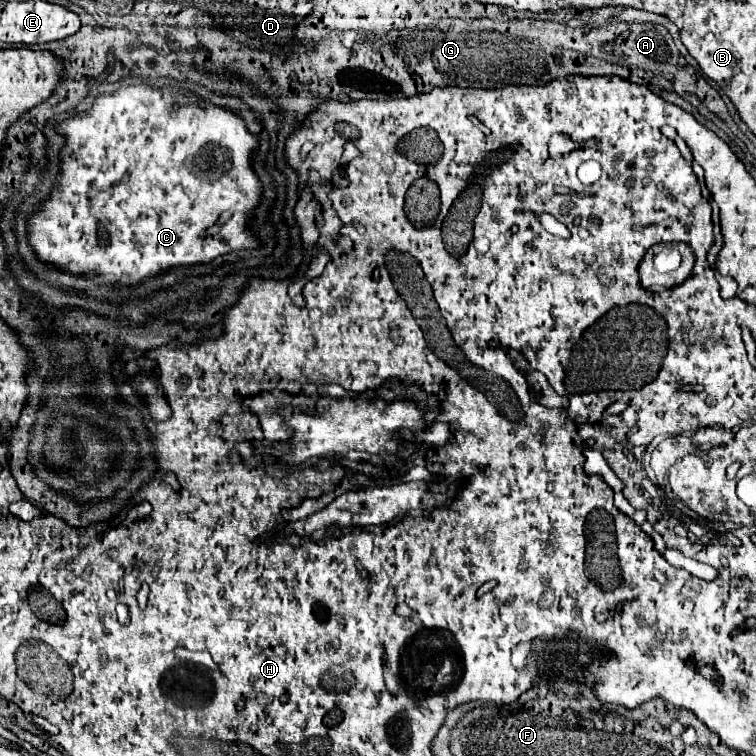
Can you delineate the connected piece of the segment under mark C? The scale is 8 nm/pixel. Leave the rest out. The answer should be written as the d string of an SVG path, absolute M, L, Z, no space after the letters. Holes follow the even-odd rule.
M121 86L113 94L101 96L95 100L93 108L87 114L79 114L71 120L65 120L61 126L57 126L61 134L67 138L67 146L63 152L63 164L61 164L61 176L57 178L57 186L47 202L41 204L41 208L29 216L29 244L35 248L39 260L51 262L59 266L61 270L77 272L77 274L97 274L97 280L101 284L137 284L143 278L155 276L161 270L167 270L171 266L187 266L197 262L211 262L219 254L227 254L231 250L239 248L257 248L257 240L253 240L247 234L247 220L251 218L253 208L259 202L261 196L261 182L253 174L249 164L249 154L257 148L257 136L249 134L243 120L225 110L211 104L201 106L171 106L165 102L163 92L149 88L149 86ZM227 210L227 222L217 230L211 230L217 224L217 218L221 218Z

